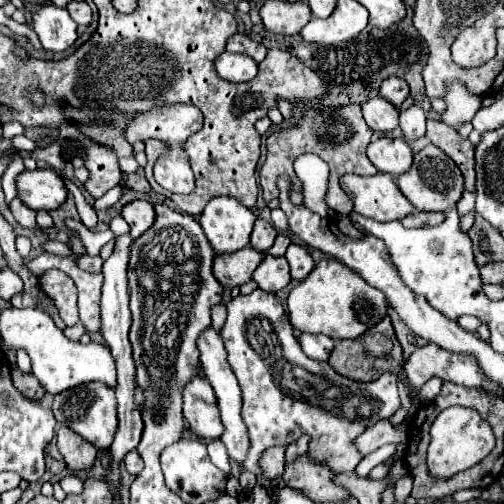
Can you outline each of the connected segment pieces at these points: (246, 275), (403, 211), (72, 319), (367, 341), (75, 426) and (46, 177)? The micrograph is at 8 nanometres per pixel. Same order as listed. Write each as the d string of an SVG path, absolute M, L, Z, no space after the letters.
M246 246L242 252L232 252L226 256L214 258L214 276L222 286L234 288L252 280L254 270L260 266L266 254Z
M346 174L342 176L340 186L352 198L354 212L366 218L374 218L380 222L402 220L414 210L414 206L406 200L390 174Z
M46 270L38 276L40 290L54 302L60 312L60 318L66 326L74 326L78 322L78 308L76 308L76 286L74 282L58 270Z
M386 316L378 326L372 326L370 330L366 330L362 336L358 336L358 340L342 340L334 346L328 364L342 376L358 380L358 382L372 382L378 376L382 376L384 372L394 372L402 384L406 384L406 376L402 376L402 368L404 368L404 356L402 356L402 348L400 342L396 340L394 328L390 318Z
M82 384L78 388L68 388L66 392L60 392L54 396L52 402L52 412L58 420L58 424L66 424L74 432L78 432L84 440L94 444L98 450L110 448L114 440L114 432L118 428L118 418L116 418L116 400L114 400L114 388L108 384Z
M24 170L18 176L18 196L32 210L56 210L66 202L64 180L52 170Z

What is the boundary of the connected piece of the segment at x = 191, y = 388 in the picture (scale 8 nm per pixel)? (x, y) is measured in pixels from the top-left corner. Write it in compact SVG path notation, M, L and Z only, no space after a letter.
M194 378L184 388L184 418L188 430L198 438L214 440L222 434L222 422L212 386L206 378Z

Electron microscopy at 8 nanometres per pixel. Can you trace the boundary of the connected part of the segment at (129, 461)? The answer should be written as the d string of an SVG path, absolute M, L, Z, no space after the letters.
M130 450L126 456L124 456L124 468L130 472L130 474L138 474L140 470L142 470L142 458L140 458L140 454L136 452L136 450Z

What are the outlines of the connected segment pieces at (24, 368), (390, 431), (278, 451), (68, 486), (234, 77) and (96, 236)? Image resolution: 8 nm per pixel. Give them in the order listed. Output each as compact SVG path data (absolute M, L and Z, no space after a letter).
M18 350L18 352L16 352L16 364L14 364L12 368L18 370L18 372L22 372L22 374L30 374L30 372L32 372L32 368L30 368L30 358L28 358L28 354L26 354L24 350Z
M380 420L374 426L366 428L366 432L362 436L358 436L356 446L362 454L370 454L374 450L378 450L384 444L401 444L408 440L406 432L400 430L396 426L392 426L388 420Z
M268 448L262 456L260 456L260 468L264 478L274 480L280 478L284 474L284 448Z
M70 474L70 476L64 476L64 478L60 480L60 486L62 486L62 490L64 490L66 494L78 494L78 492L82 492L82 488L84 488L84 480L78 478L78 476L74 476L74 474Z
M222 52L214 62L214 70L228 82L248 82L258 74L258 64L246 54Z
M66 219L66 226L79 233L80 238L86 248L87 254L90 256L97 256L104 245L113 239L114 234L111 230L102 232L93 232L86 228L80 220Z

